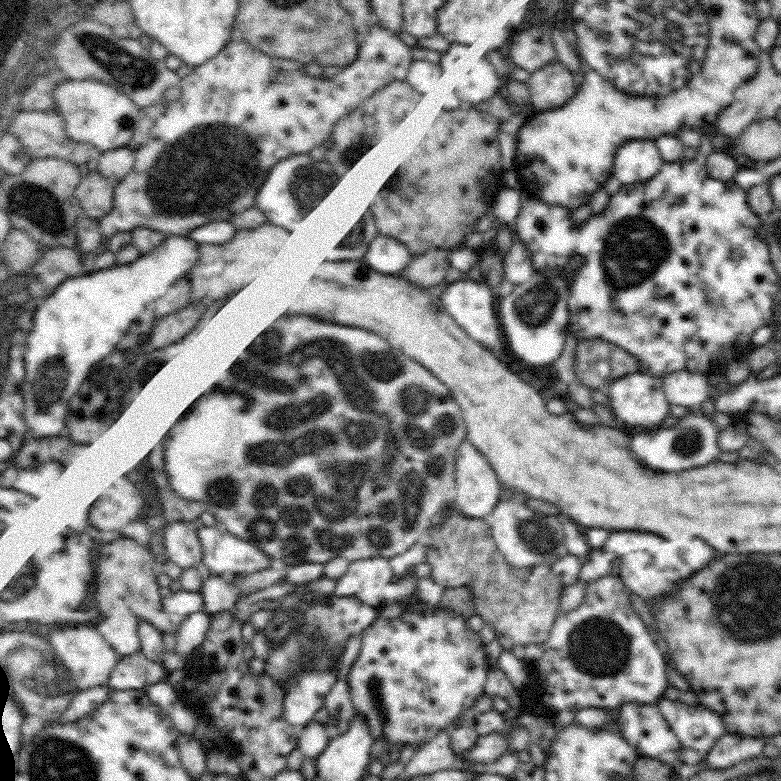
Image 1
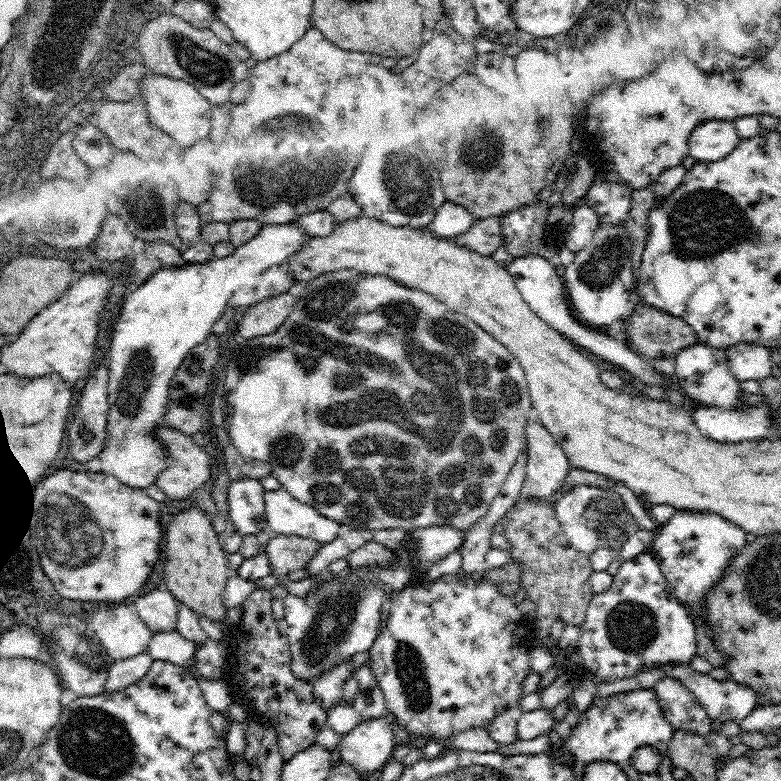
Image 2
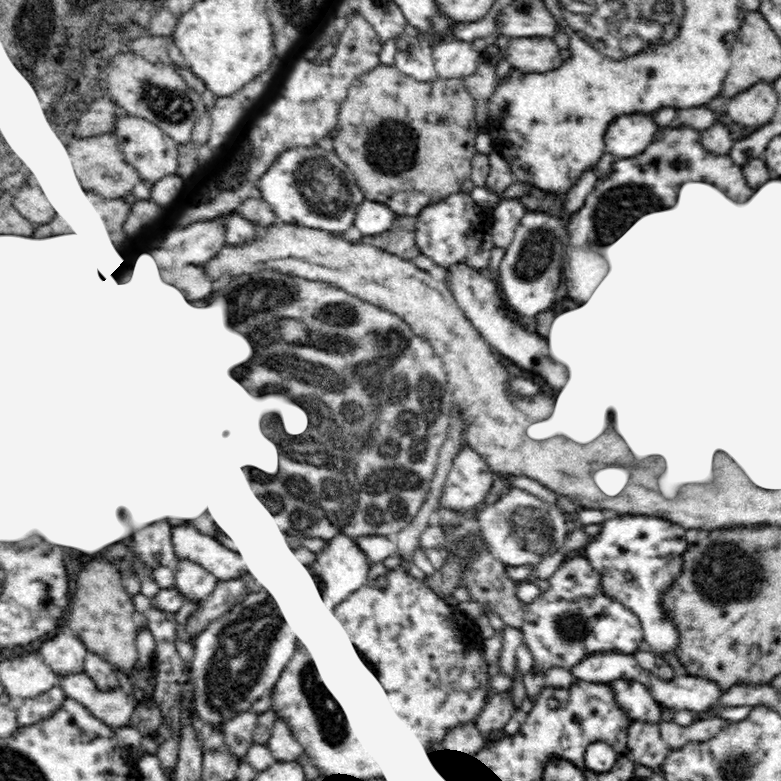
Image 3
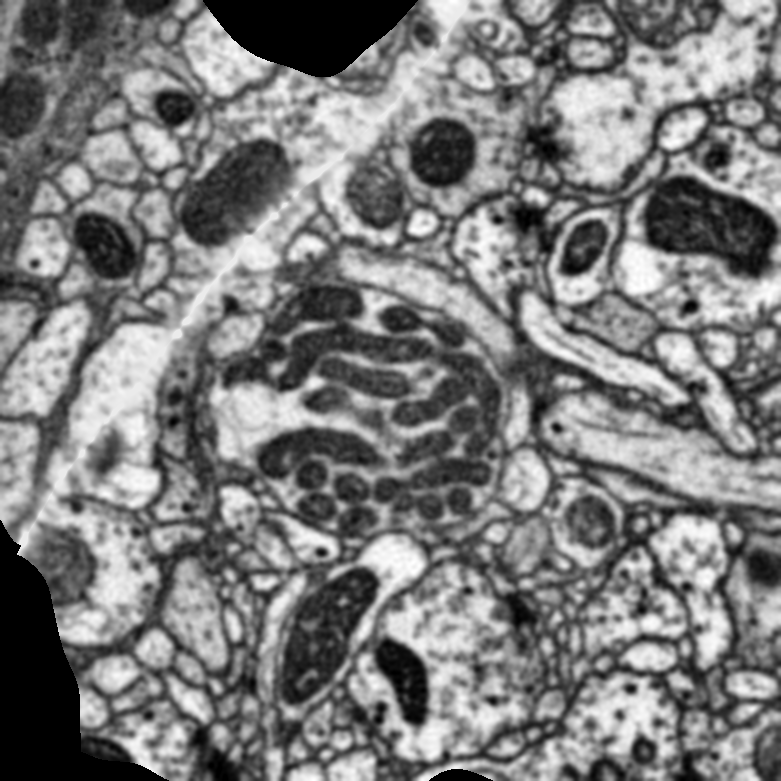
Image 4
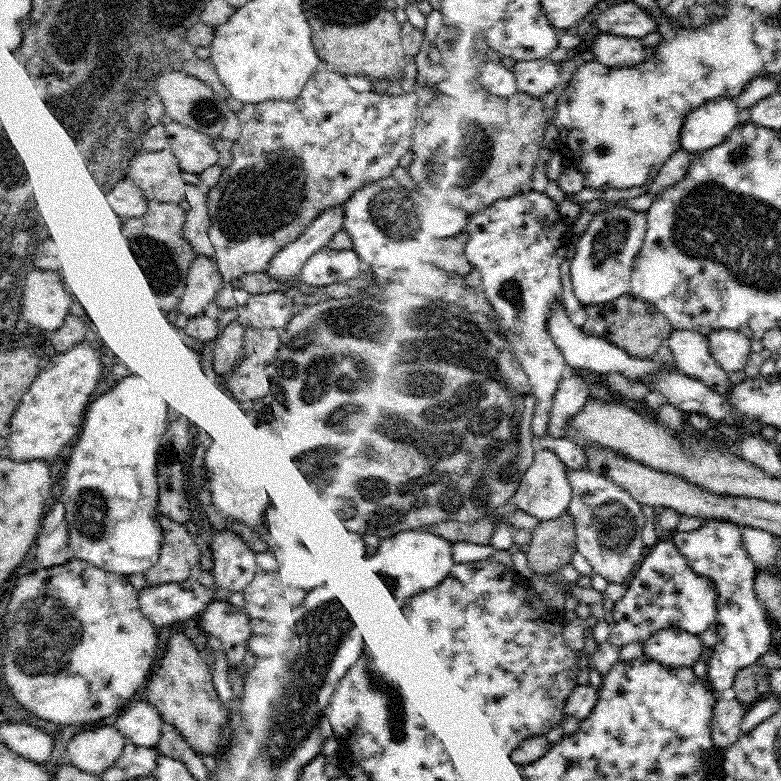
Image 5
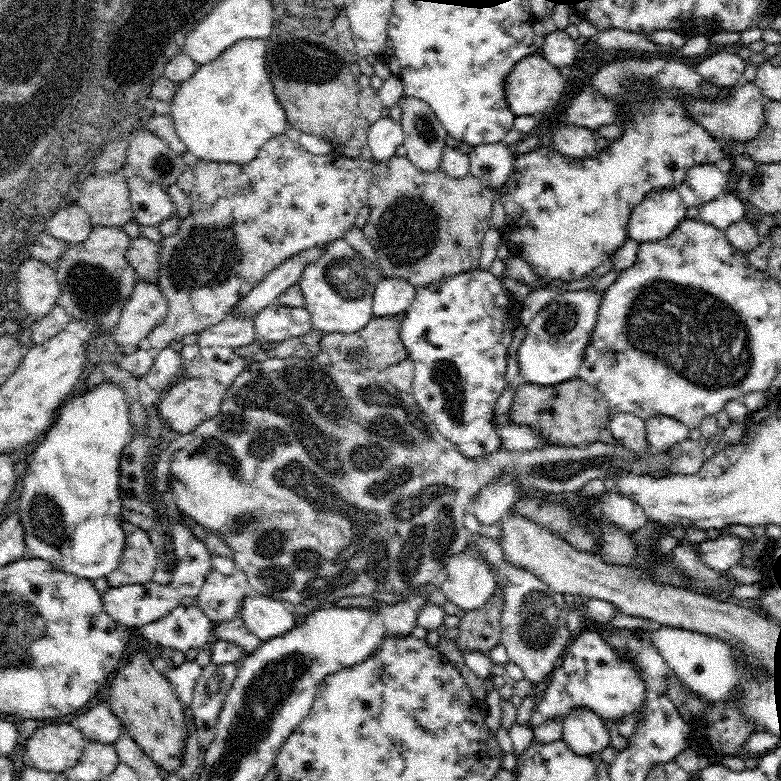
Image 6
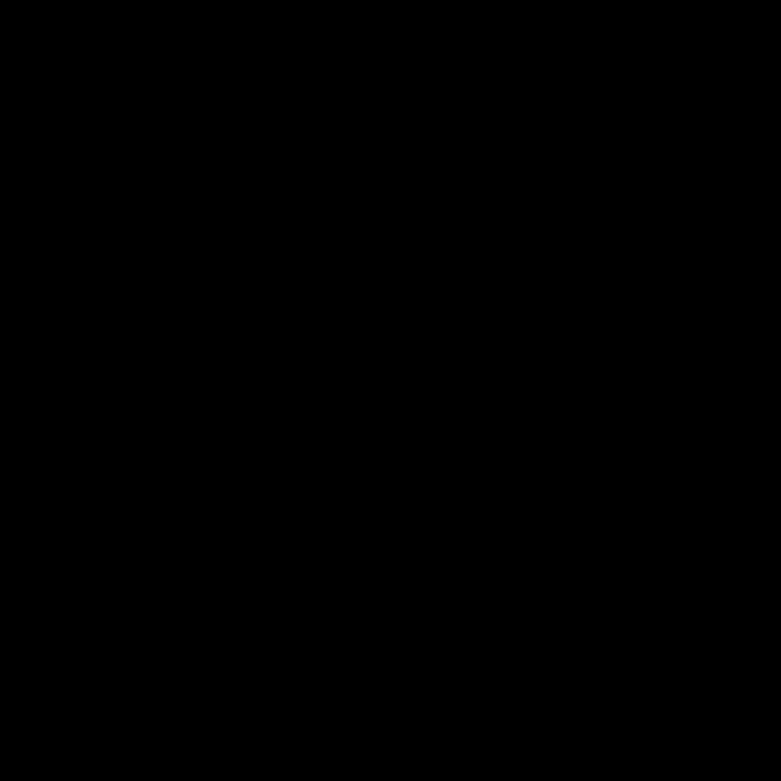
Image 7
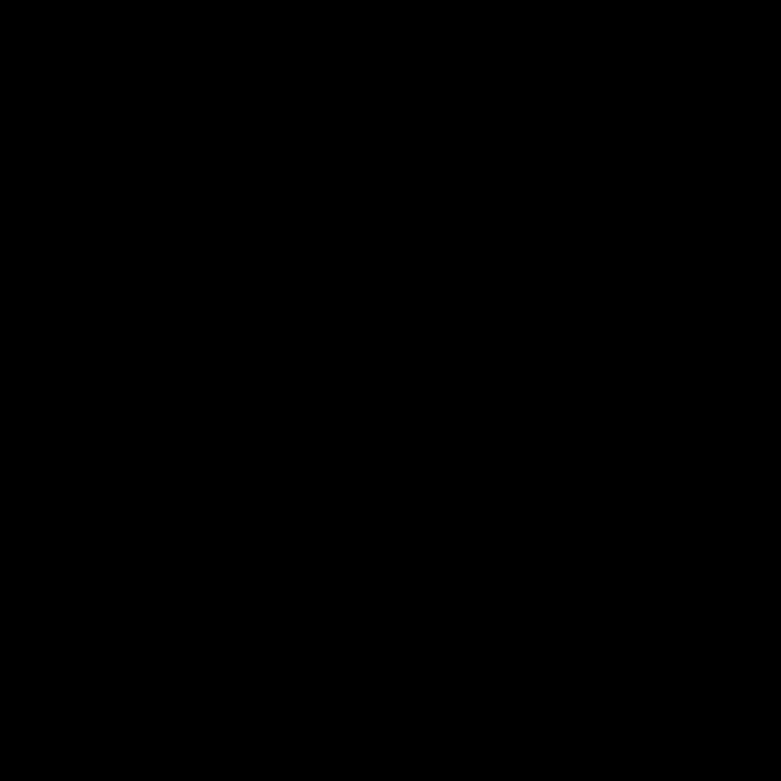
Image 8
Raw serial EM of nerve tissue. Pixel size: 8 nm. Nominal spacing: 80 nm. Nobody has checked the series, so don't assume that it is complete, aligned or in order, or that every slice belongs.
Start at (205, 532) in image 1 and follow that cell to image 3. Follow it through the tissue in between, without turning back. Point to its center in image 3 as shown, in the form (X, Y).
(191, 546)

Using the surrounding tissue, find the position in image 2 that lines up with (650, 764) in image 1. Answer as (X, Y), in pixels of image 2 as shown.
(678, 741)

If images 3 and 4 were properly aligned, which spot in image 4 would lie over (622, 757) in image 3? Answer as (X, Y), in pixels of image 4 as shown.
(667, 750)

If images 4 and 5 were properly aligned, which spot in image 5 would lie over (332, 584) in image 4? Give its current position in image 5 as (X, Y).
(318, 606)

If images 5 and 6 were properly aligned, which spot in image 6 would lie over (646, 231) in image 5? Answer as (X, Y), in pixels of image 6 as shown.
(590, 317)

